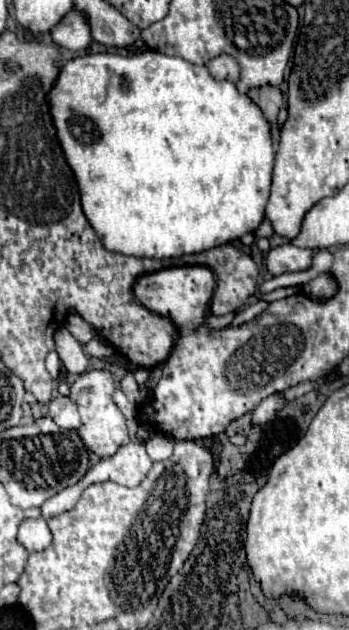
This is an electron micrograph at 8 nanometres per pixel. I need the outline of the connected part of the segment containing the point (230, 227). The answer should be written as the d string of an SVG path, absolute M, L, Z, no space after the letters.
M157 51L133 53L129 57L111 55L111 53L83 55L61 67L59 79L53 91L49 93L49 101L63 153L79 183L83 213L87 215L95 233L101 237L105 249L133 257L153 257L153 259L181 257L237 241L239 237L243 237L245 233L253 233L261 225L265 203L269 199L271 169L275 163L271 125L263 117L263 113L259 113L259 107L247 95L237 91L235 83L215 79L205 65L193 65L183 57L163 55Z

